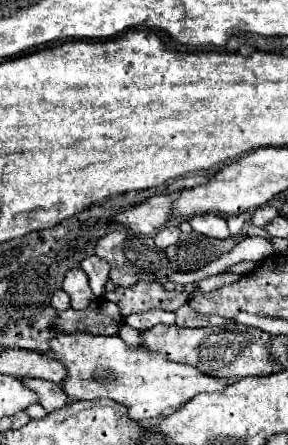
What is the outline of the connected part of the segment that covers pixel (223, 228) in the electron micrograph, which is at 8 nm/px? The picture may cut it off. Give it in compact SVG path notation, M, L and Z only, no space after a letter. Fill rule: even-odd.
M196 214L188 222L198 234L204 234L204 236L210 236L210 238L220 238L220 240L230 236L226 220L218 214Z

